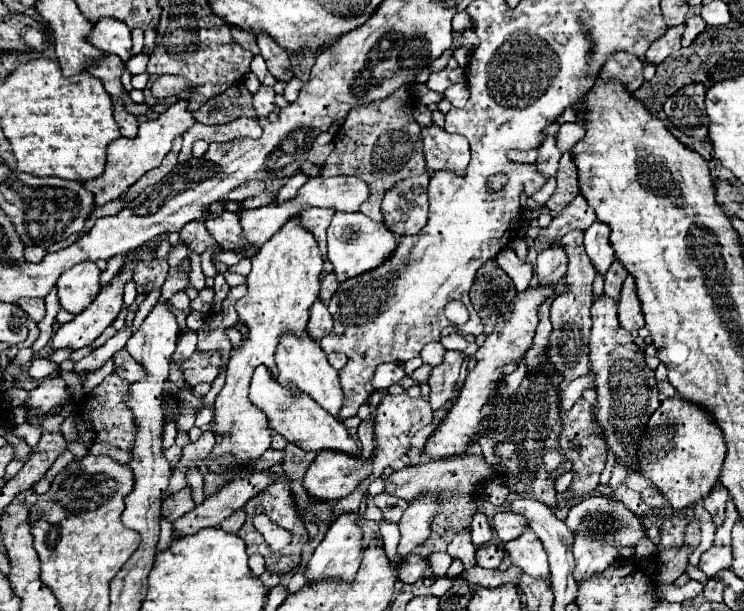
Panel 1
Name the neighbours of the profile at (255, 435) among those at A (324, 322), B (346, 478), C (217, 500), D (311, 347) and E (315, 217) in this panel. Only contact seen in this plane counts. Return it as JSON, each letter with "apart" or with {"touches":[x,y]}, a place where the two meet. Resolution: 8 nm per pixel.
{"A":{"touches":[309,315]},"B":"apart","C":{"touches":[242,475]},"D":{"touches":[277,347]},"E":{"touches":[312,235]}}

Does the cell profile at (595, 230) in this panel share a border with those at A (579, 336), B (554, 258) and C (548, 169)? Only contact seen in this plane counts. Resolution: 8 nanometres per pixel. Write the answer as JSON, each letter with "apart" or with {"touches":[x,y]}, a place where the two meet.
{"A":{"touches":[587,253]},"B":"apart","C":"apart"}

